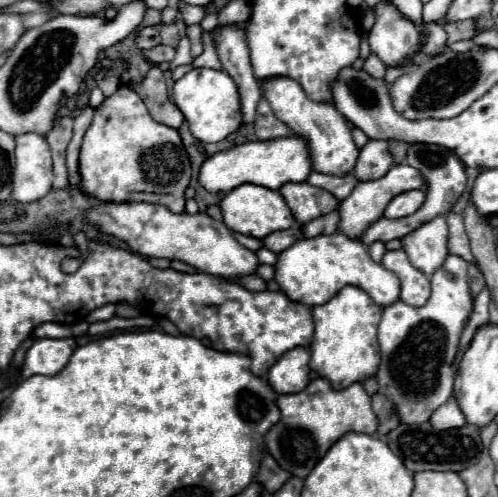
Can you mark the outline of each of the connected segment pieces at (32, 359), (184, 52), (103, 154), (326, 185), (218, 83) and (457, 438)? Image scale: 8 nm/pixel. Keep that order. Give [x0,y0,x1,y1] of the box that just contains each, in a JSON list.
[[19,339,75,381],[169,37,193,70],[79,85,191,213],[307,171,357,201],[173,69,241,143],[387,423,481,473]]

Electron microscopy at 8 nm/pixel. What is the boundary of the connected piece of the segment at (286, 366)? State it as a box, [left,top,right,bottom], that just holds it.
[269,347,309,393]

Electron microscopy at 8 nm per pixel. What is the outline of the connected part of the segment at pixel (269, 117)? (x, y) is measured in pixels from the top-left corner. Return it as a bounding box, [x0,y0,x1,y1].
[255,99,291,139]

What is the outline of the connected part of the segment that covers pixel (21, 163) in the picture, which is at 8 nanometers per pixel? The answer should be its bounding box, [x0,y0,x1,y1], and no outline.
[11,133,51,203]

